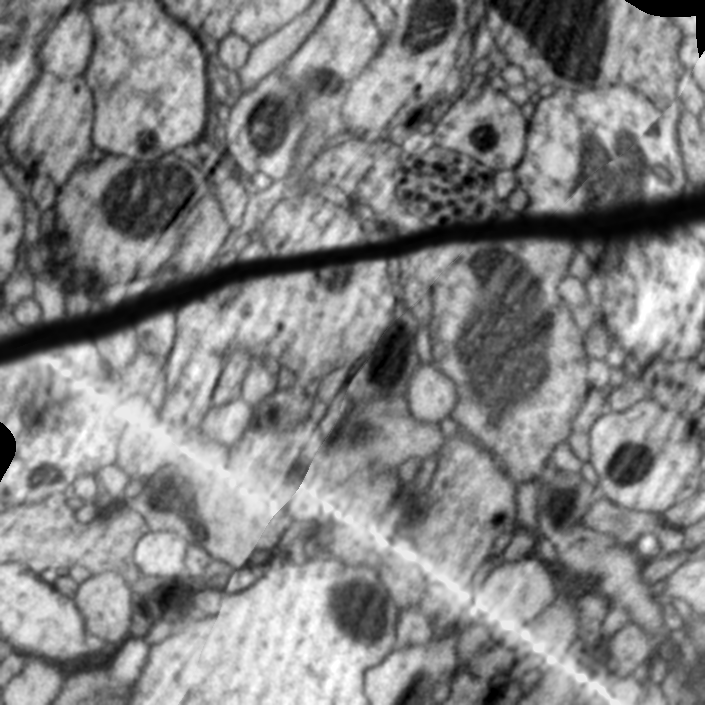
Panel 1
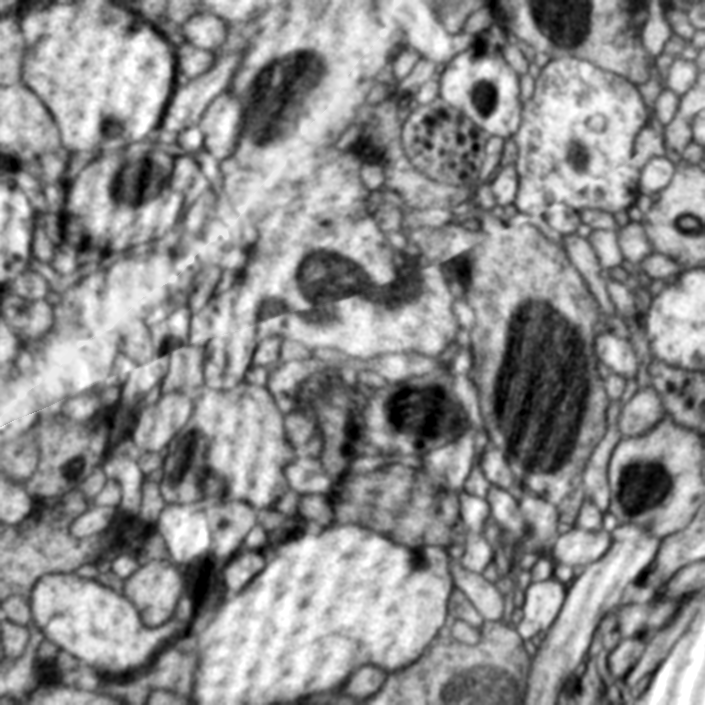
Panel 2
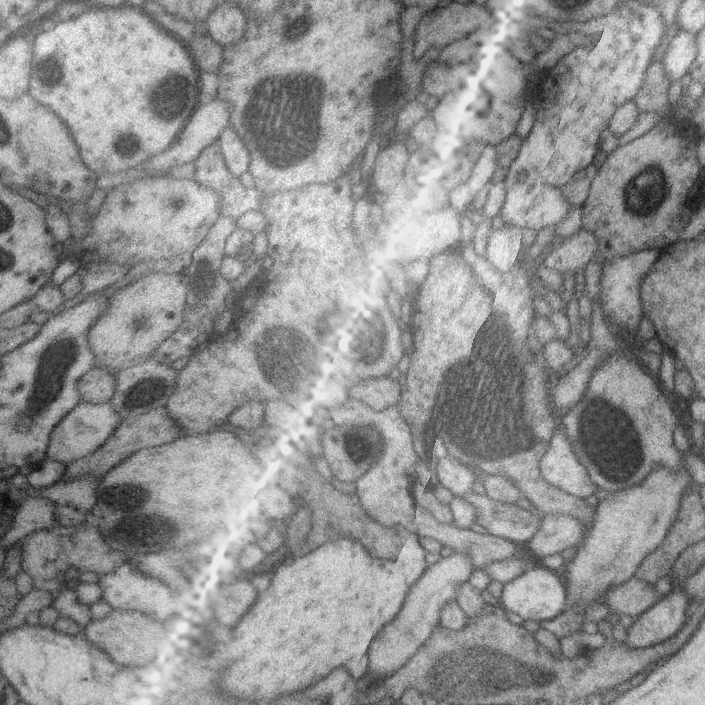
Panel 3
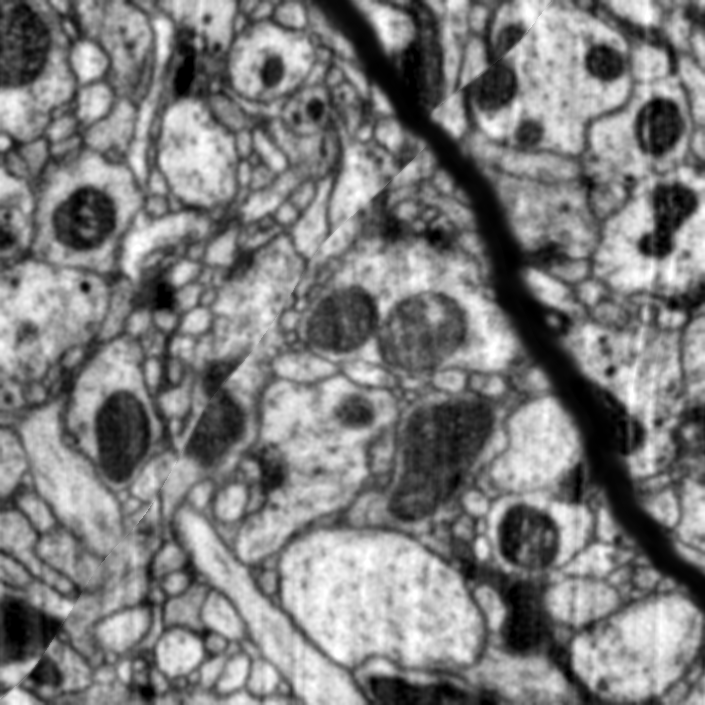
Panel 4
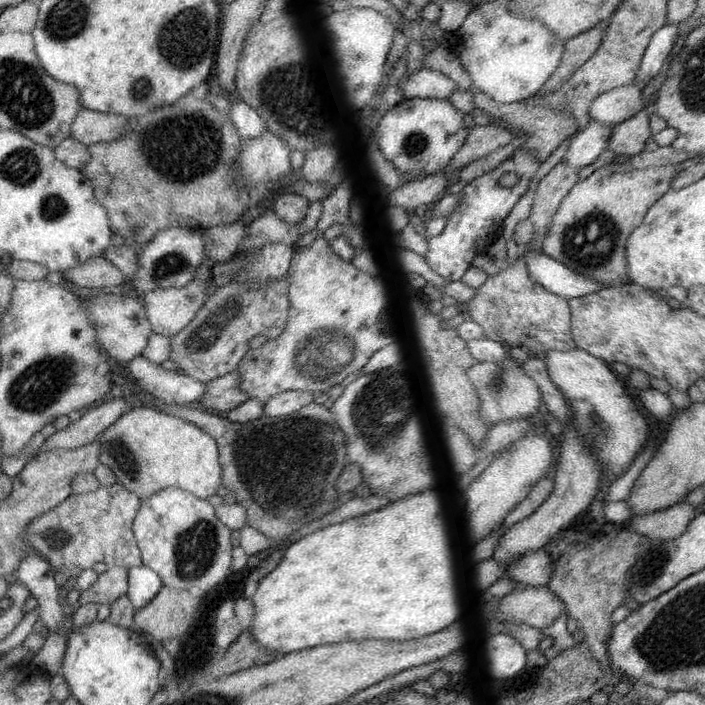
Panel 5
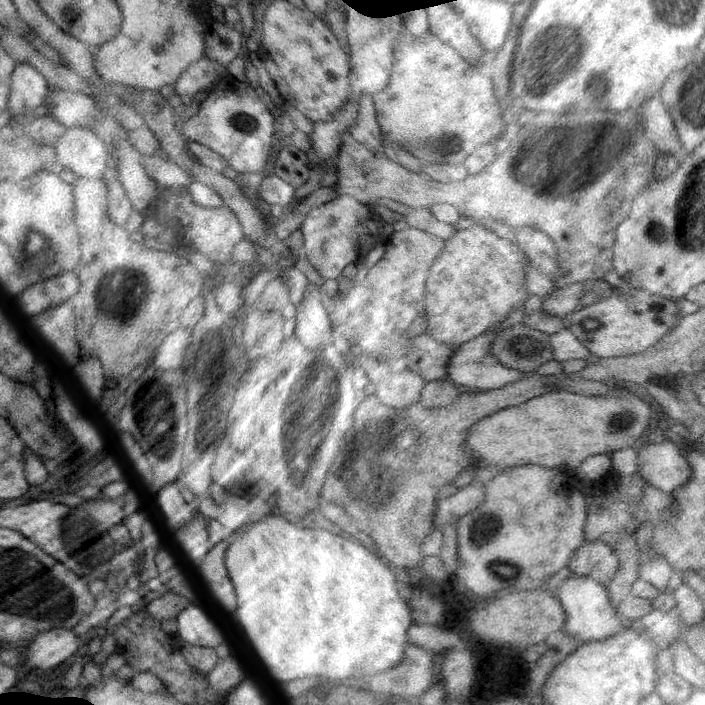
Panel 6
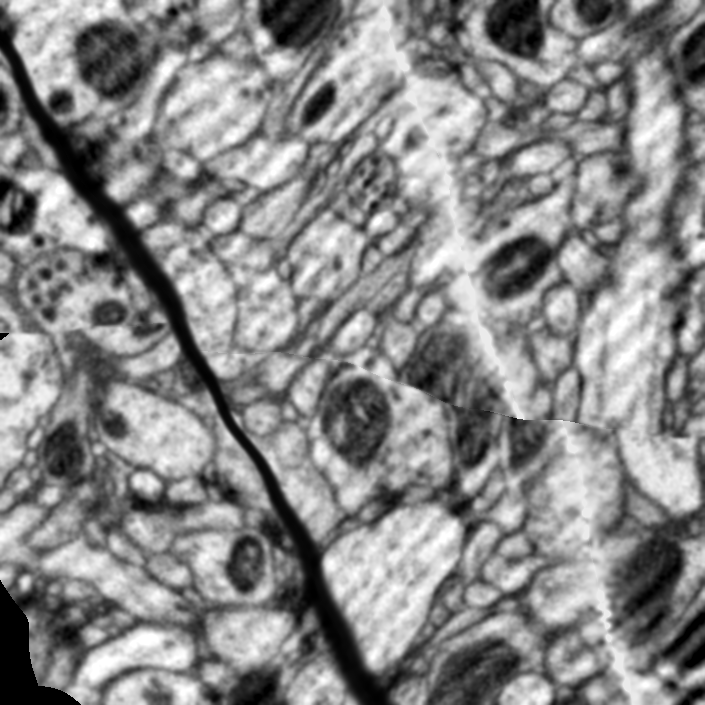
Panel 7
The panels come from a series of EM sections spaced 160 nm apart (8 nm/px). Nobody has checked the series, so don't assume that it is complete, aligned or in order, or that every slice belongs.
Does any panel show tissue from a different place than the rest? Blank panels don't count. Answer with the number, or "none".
none

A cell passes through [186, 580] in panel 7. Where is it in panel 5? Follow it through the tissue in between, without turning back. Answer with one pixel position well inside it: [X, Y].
[116, 582]

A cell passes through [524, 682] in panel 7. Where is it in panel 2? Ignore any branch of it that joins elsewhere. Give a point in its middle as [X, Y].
[542, 602]

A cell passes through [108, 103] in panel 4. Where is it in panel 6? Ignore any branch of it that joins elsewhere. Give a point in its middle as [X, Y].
[78, 148]

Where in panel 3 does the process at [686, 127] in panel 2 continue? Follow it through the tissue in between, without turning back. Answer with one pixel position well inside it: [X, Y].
[653, 96]

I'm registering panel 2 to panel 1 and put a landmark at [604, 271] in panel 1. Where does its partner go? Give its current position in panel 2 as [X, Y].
[625, 311]

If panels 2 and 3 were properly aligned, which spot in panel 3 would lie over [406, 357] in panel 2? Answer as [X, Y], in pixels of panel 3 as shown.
[364, 392]

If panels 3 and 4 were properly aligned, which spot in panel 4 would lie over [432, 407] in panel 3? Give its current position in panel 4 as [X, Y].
[245, 387]

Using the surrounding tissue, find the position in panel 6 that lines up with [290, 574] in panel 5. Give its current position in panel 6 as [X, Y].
[380, 596]

